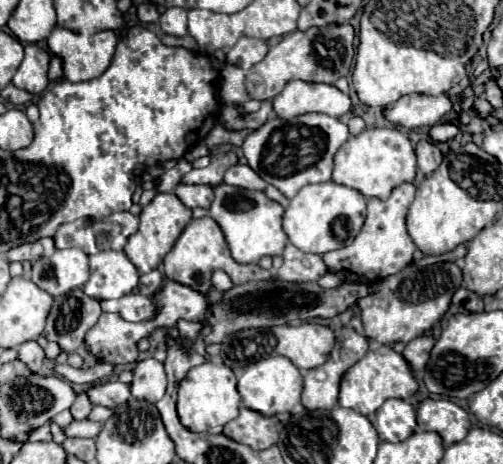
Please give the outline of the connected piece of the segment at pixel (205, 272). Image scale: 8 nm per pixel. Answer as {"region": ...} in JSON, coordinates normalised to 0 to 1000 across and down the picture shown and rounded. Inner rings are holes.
{"region":[[[404,466],[396,474],[380,474],[372,483],[372,491],[360,500],[360,509],[352,513],[348,530],[336,539],[336,547],[324,560],[328,599],[392,625],[396,634],[404,634],[412,642],[412,655],[419,659],[419,655],[439,651],[443,647],[443,634],[447,634],[439,625],[427,625],[423,612],[419,612],[419,595],[423,595],[427,582],[443,582],[459,599],[463,616],[487,612],[495,603],[543,603],[543,595],[539,595],[535,582],[523,582],[511,569],[471,569],[459,556],[455,534],[451,534],[451,522],[443,513],[443,500],[439,500],[435,483],[423,470]]]}

